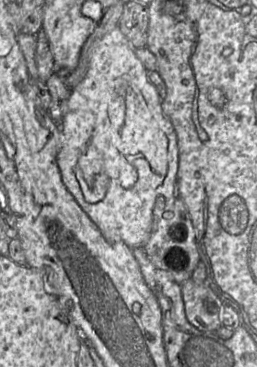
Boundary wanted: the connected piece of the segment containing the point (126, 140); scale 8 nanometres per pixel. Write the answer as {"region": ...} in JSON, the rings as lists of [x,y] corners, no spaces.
{"region":[[[119,27],[96,40],[90,47],[89,65],[83,80],[71,90],[67,109],[59,127],[62,133],[62,148],[57,156],[62,181],[89,218],[96,224],[103,236],[111,242],[122,241],[130,248],[144,247],[153,227],[153,209],[159,196],[176,198],[178,189],[179,148],[176,132],[162,109],[162,99],[148,78],[148,71],[135,54],[135,50]]]}

